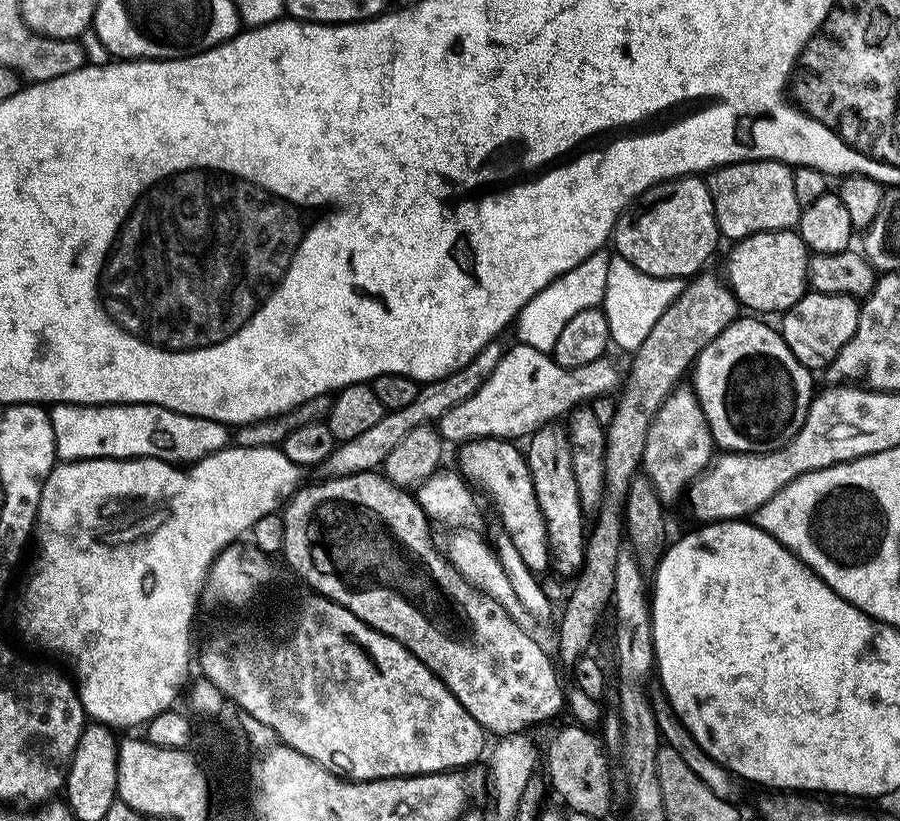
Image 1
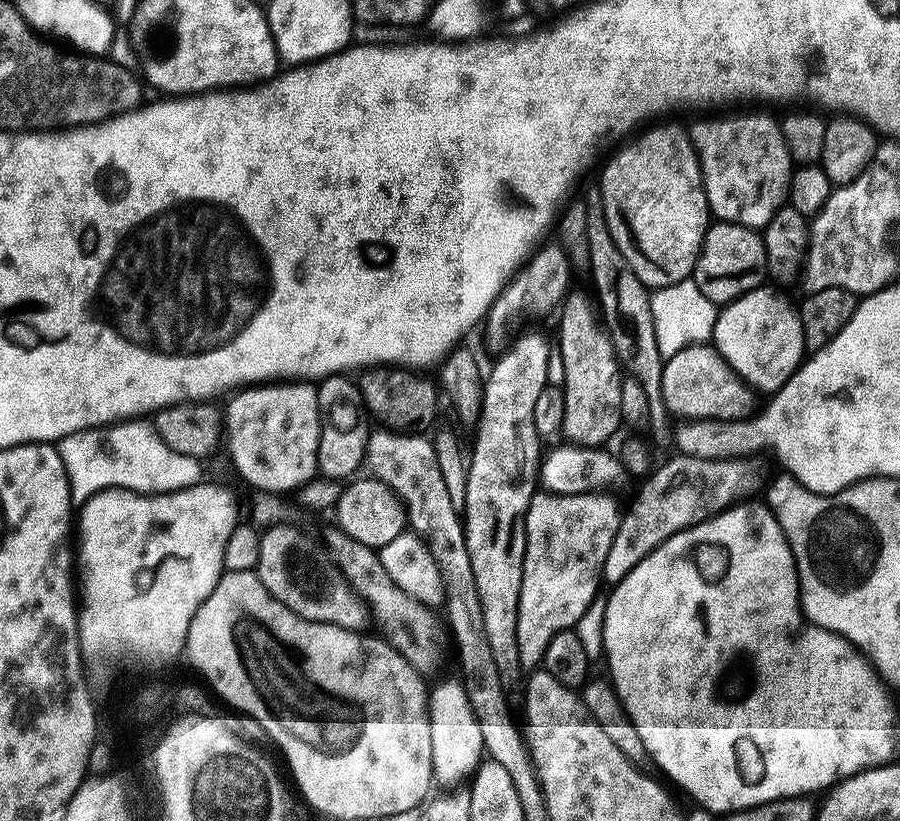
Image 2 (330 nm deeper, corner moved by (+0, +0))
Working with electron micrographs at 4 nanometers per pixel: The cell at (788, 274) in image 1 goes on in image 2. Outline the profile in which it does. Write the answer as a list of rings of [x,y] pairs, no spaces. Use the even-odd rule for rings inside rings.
[[[716,222],[704,236],[700,257],[696,259],[690,279],[713,304],[727,306],[740,296],[755,293],[759,289],[756,287],[766,280],[767,276],[768,263],[761,233],[742,224]]]

